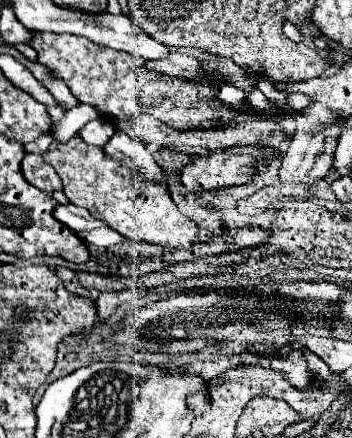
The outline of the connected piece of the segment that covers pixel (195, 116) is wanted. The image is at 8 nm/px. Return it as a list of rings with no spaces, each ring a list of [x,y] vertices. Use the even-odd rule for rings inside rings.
[[[33,32],[31,46],[37,50],[37,60],[49,66],[57,76],[65,80],[71,88],[71,94],[79,102],[95,104],[99,112],[105,116],[123,120],[139,114],[153,114],[157,120],[165,122],[165,126],[175,130],[189,128],[219,128],[225,126],[227,120],[233,118],[231,106],[223,104],[213,88],[205,88],[185,78],[171,78],[145,68],[141,58],[129,56],[127,52],[117,52],[107,46],[93,44],[81,36],[69,34],[49,34],[49,32]]]

